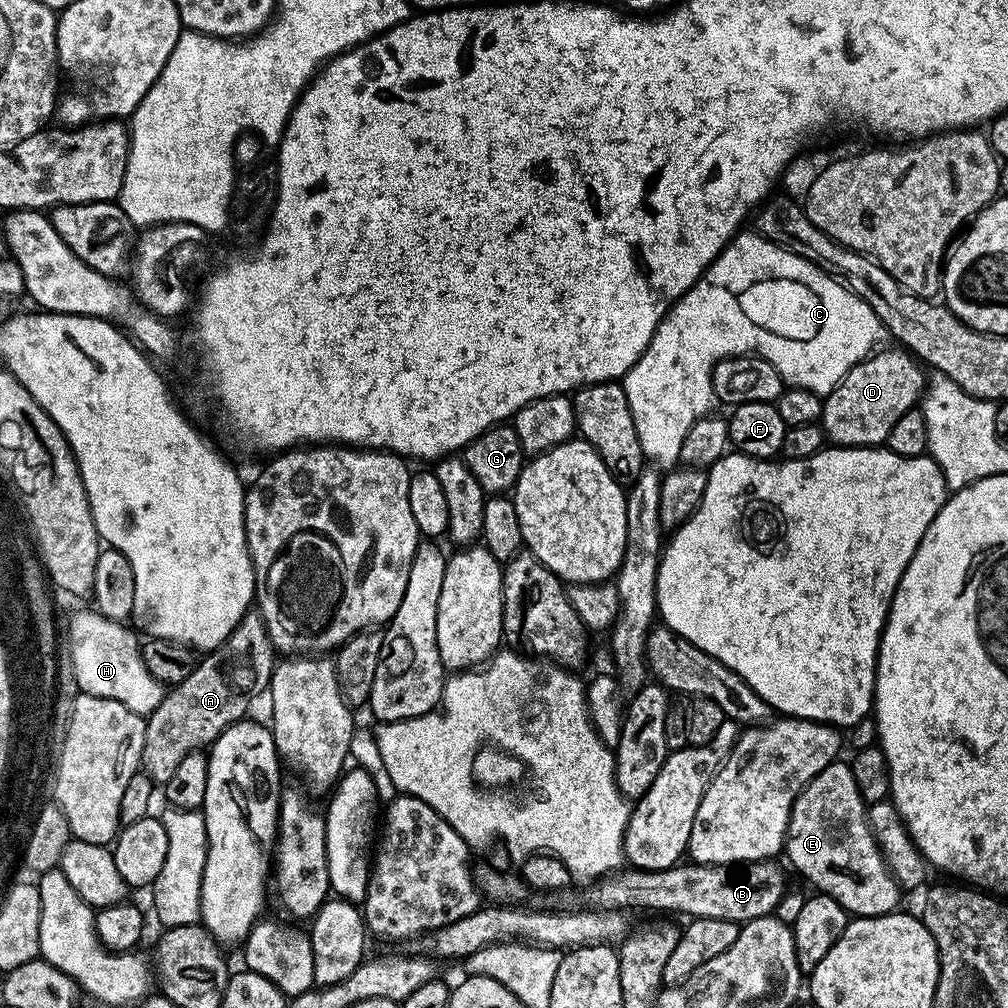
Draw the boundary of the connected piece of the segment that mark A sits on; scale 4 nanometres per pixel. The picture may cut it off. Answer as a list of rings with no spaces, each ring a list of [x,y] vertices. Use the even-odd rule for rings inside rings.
[[[249,610],[232,633],[197,663],[186,682],[175,685],[146,717],[140,762],[153,785],[170,782],[174,769],[186,754],[207,749],[224,732],[249,715],[248,707],[269,691],[278,653],[270,642],[266,622],[259,611]]]

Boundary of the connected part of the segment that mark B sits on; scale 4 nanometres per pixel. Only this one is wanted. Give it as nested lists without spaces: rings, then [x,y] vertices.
[[[759,860],[753,864],[739,866],[717,866],[715,864],[694,864],[681,862],[661,872],[642,872],[639,870],[617,871],[609,874],[599,882],[591,885],[588,892],[588,900],[593,909],[602,910],[629,910],[628,908],[657,908],[660,912],[681,912],[684,918],[722,918],[723,920],[735,920],[747,922],[775,913],[778,902],[784,897],[786,885],[784,885],[784,872],[772,860]]]

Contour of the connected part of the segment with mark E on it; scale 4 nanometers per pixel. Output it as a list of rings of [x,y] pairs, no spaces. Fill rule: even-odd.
[[[837,762],[826,766],[822,774],[814,777],[800,791],[792,804],[784,852],[789,862],[816,887],[813,889],[817,893],[834,898],[853,917],[885,916],[901,907],[902,889],[893,878],[872,836],[864,799],[862,794],[858,794],[858,786],[854,786],[854,774],[847,763]]]

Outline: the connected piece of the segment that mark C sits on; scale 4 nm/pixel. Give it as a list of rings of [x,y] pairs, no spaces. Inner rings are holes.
[[[759,234],[744,235],[733,236],[732,241],[722,249],[712,265],[701,274],[696,285],[673,304],[672,309],[665,314],[662,322],[656,327],[656,332],[648,343],[648,349],[622,378],[624,393],[630,402],[630,414],[634,418],[634,430],[638,430],[638,442],[642,442],[645,457],[661,469],[671,470],[677,467],[682,450],[682,438],[686,438],[686,430],[690,430],[690,426],[694,426],[694,422],[698,422],[698,418],[709,415],[708,400],[710,401],[712,396],[712,371],[720,360],[727,360],[730,356],[747,356],[749,354],[761,356],[766,362],[782,369],[785,385],[793,388],[805,388],[823,398],[829,396],[840,385],[840,379],[855,364],[868,359],[873,349],[877,347],[875,344],[879,342],[880,336],[882,337],[882,325],[880,319],[874,314],[874,310],[870,310],[870,306],[866,306],[866,302],[862,302],[862,298],[855,296],[849,288],[842,287],[837,280],[830,278],[821,268],[806,262],[806,258],[796,256],[790,249],[783,248],[781,244],[775,244],[774,241]]]

